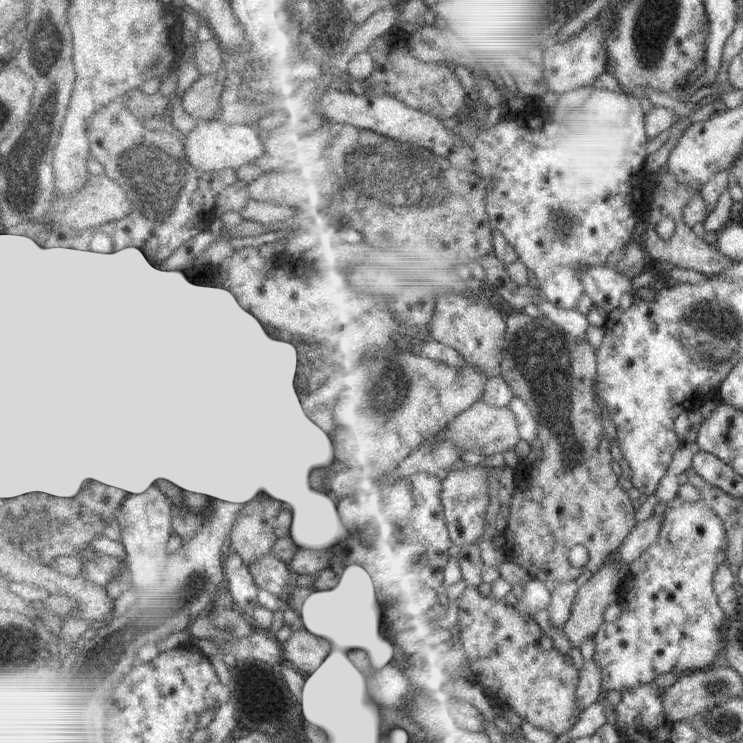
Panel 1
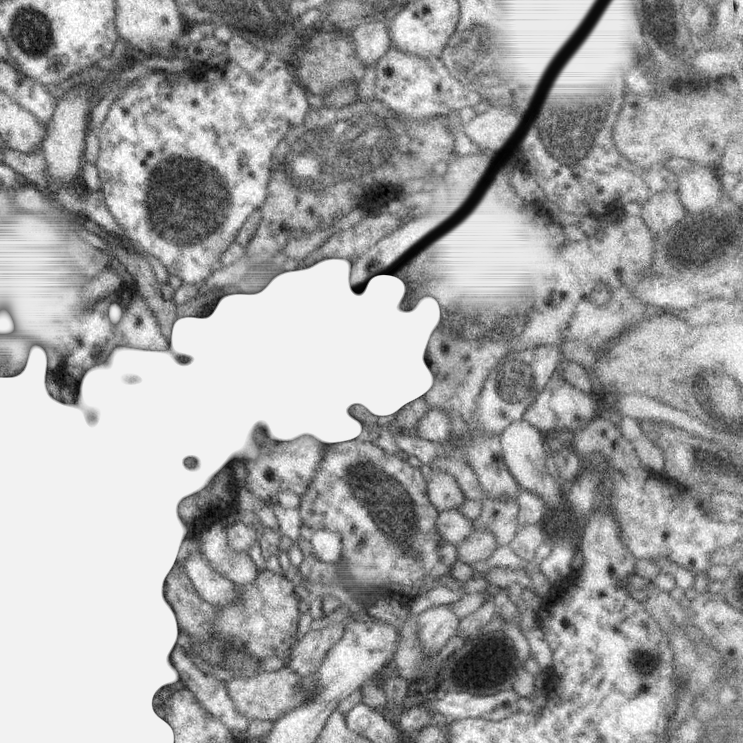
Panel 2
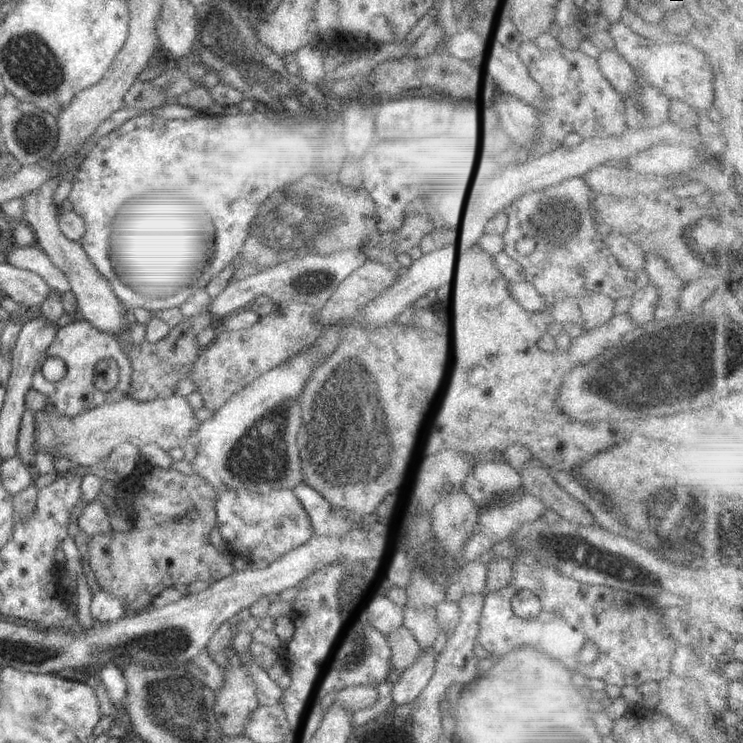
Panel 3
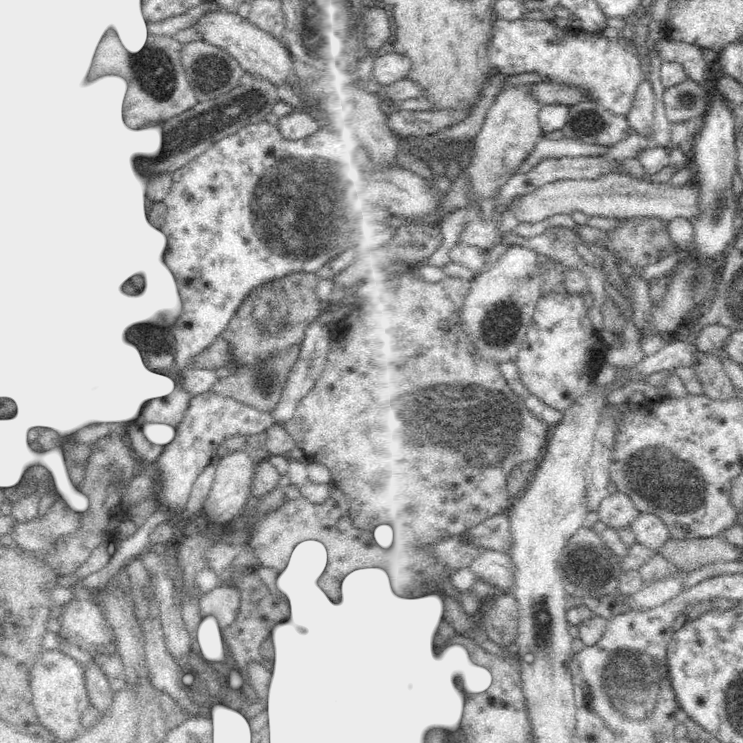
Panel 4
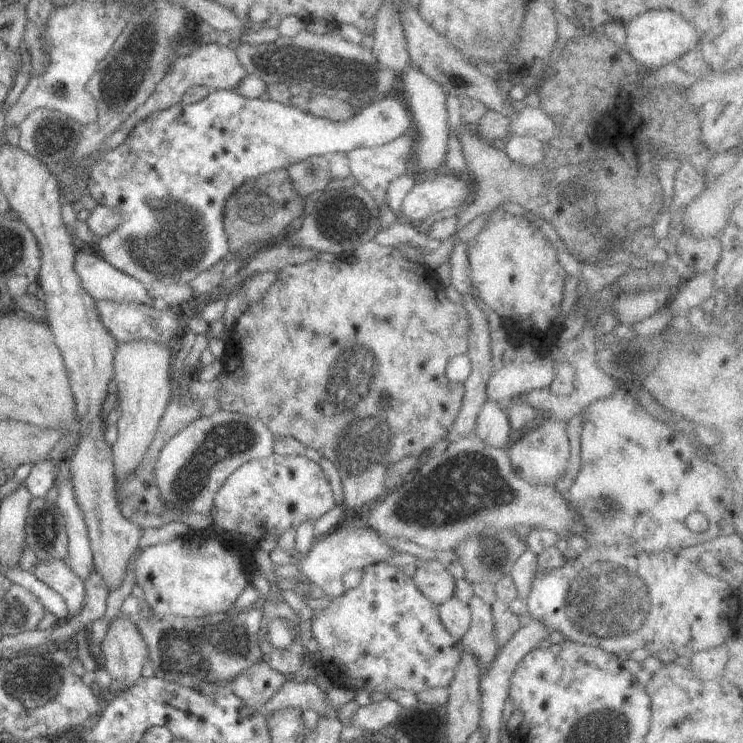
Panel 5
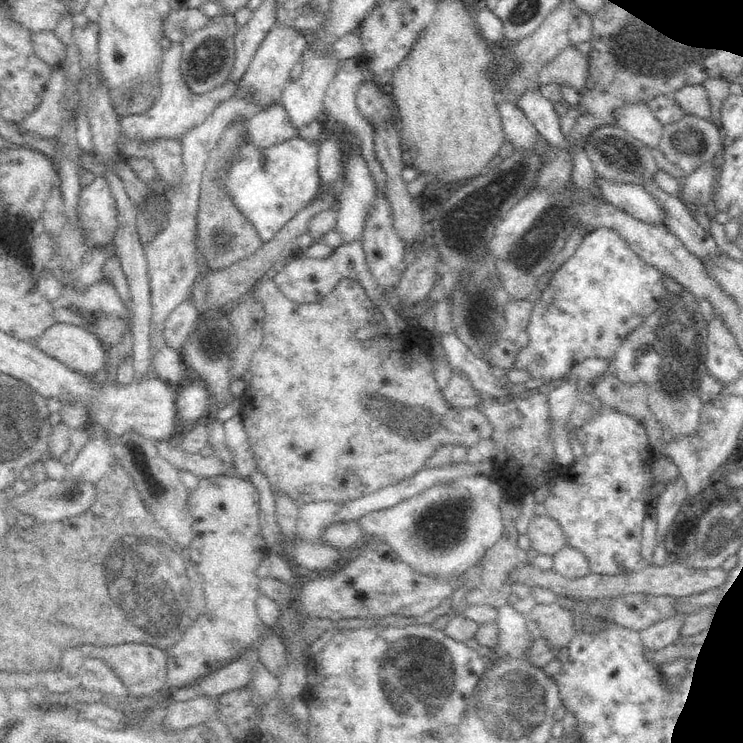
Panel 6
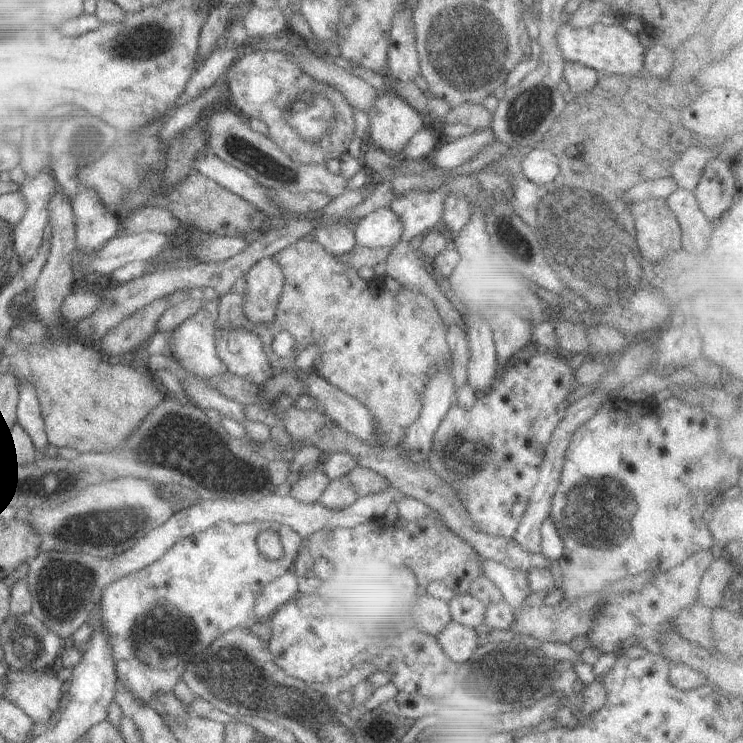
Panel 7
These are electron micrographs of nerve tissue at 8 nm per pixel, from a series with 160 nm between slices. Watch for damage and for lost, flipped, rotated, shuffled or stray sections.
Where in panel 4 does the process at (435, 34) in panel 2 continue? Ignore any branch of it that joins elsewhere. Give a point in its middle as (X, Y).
(256, 206)

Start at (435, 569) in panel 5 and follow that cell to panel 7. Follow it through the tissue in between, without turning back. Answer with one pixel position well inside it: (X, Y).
(430, 615)

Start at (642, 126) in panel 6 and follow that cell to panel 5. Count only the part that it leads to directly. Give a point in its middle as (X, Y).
(11, 514)

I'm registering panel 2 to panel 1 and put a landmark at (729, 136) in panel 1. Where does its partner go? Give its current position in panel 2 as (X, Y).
(16, 118)

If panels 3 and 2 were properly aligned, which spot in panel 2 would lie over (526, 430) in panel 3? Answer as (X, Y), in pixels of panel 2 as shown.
(575, 334)

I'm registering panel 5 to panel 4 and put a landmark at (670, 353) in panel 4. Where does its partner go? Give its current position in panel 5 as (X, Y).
(271, 608)

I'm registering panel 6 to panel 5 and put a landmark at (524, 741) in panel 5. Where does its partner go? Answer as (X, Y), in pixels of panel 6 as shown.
(661, 660)

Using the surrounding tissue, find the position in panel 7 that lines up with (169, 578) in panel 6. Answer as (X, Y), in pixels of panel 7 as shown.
(580, 245)

